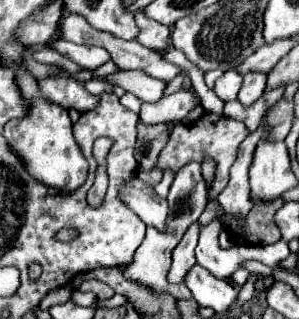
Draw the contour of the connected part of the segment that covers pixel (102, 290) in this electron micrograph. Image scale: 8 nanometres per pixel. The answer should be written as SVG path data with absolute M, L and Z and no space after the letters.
M92 279L92 281L84 281L84 283L77 289L80 289L80 291L92 291L92 293L96 295L98 301L110 299L110 297L114 295L114 289L110 289L110 285L102 283L102 281L96 281L96 279Z

